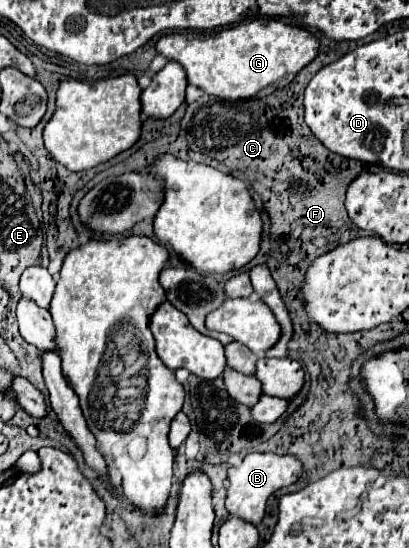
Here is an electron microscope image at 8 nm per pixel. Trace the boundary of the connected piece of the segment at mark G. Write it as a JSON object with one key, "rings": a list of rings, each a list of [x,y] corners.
{"rings":[[[263,17],[253,19],[249,23],[229,27],[229,29],[223,29],[223,31],[217,31],[217,33],[171,33],[171,35],[163,35],[155,45],[157,53],[183,65],[183,69],[187,71],[189,83],[197,85],[207,95],[215,95],[215,97],[221,97],[227,101],[253,99],[253,97],[265,95],[273,89],[287,87],[295,79],[295,75],[319,55],[319,47],[321,47],[319,39],[311,31],[307,31],[305,27],[295,27],[295,25],[287,25],[283,21],[277,21],[277,19],[263,19]]]}

